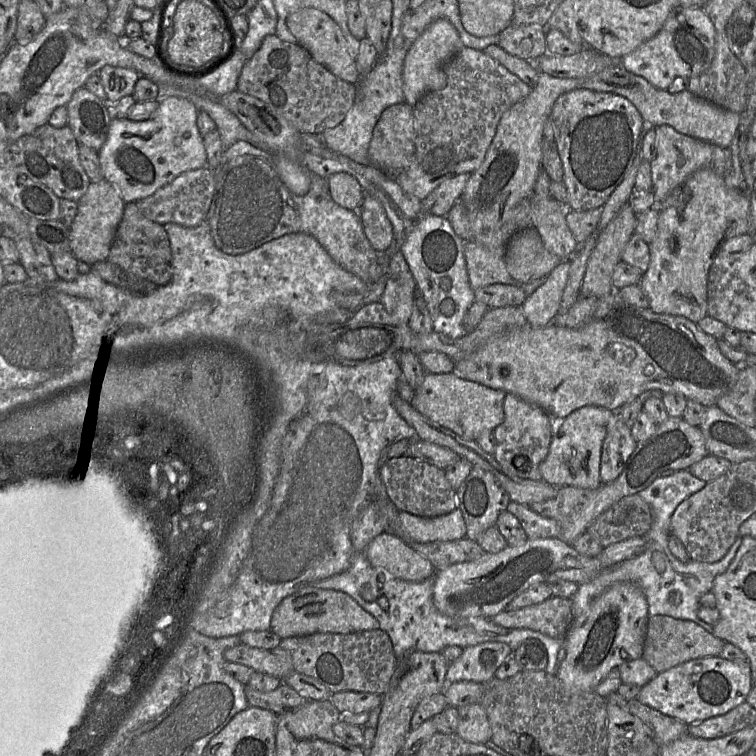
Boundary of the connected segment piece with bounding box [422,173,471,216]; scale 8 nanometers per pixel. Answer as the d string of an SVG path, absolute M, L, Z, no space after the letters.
M469 173L460 174L442 183L422 201L422 213L446 216L461 199L470 177Z

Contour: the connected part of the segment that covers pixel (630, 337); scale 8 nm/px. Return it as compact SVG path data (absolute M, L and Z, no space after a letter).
M615 290L611 295L598 299L597 308L594 311L594 318L586 325L580 328L568 328L552 322L541 328L526 325L521 328L509 330L504 334L489 339L465 359L456 362L453 373L463 379L477 382L491 389L512 393L541 408L554 420L563 420L583 407L602 407L612 412L619 412L649 390L658 390L664 395L680 394L687 400L693 400L706 407L711 407L716 405L718 400L735 385L738 380L739 367L721 353L717 339L703 332L699 328L698 323L683 316L658 314L650 308L639 308L629 305L617 296L617 290Z

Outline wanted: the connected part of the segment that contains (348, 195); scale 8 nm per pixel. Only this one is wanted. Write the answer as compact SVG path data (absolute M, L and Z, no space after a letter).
M337 172L332 174L328 181L331 198L336 204L349 210L359 209L366 193L353 175Z

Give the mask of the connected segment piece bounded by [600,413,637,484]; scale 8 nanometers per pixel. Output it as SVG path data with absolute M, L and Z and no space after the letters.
M615 413L607 437L602 445L600 479L607 484L619 477L637 443L632 436L632 429L618 421Z

